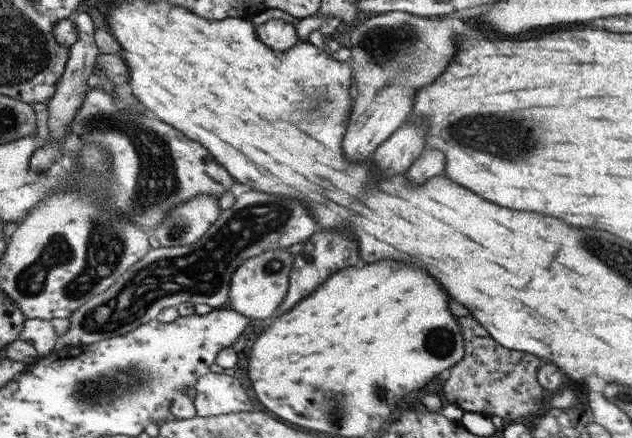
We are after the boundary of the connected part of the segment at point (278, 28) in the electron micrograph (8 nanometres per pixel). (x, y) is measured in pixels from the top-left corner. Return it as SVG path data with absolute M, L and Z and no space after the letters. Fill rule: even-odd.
M269 20L255 25L254 30L259 40L275 51L287 51L300 43L295 32L295 25L283 20Z

